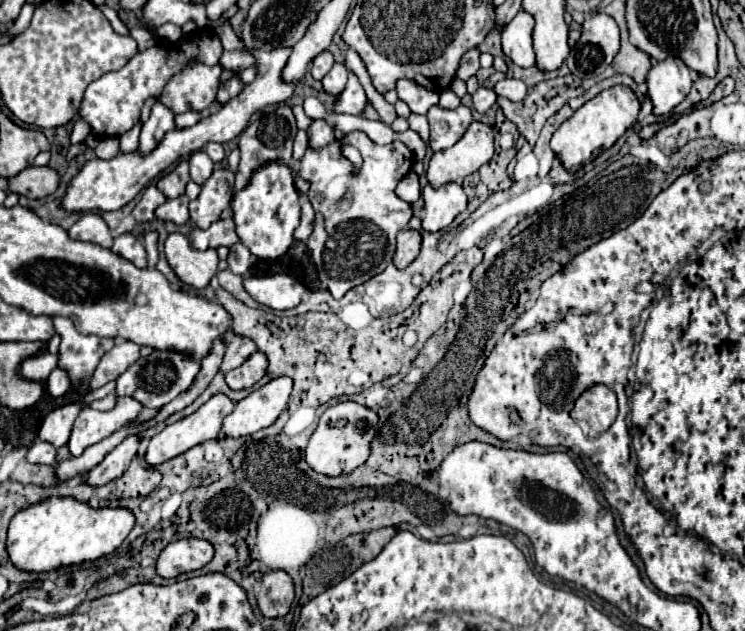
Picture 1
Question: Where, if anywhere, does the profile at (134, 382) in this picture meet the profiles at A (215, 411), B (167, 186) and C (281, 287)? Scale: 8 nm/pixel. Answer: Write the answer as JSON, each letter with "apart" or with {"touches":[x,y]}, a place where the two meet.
{"A":"apart","B":"apart","C":"apart"}

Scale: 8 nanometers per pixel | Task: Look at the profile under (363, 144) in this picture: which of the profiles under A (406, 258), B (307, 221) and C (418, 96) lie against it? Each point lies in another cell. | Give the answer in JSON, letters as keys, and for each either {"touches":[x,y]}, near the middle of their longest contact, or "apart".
{"A":{"touches":[396,242]},"B":{"touches":[314,219]},"C":"apart"}

